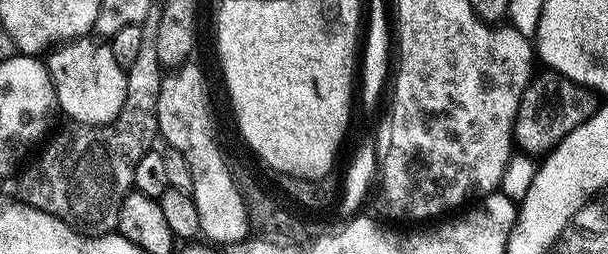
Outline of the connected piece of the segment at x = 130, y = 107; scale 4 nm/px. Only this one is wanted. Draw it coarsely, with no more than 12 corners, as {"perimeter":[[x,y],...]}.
{"perimeter":[[140,23],[111,123],[66,124],[20,200],[94,237],[114,232],[158,136],[163,66]]}

